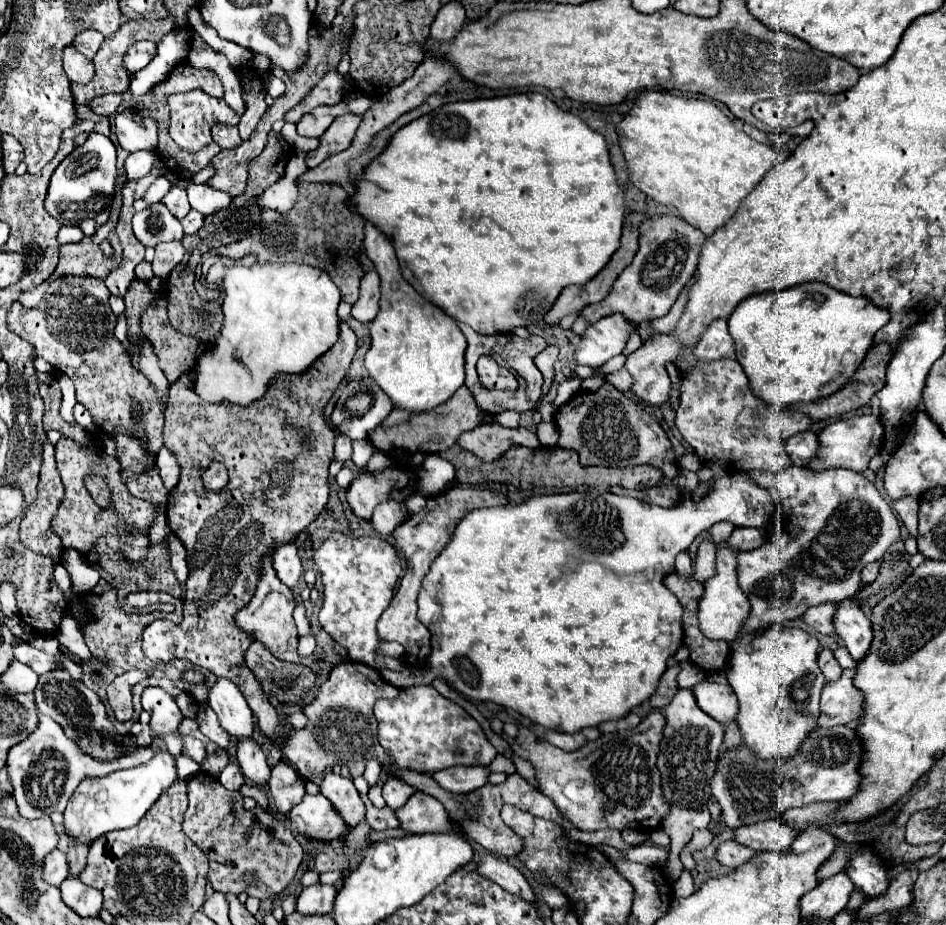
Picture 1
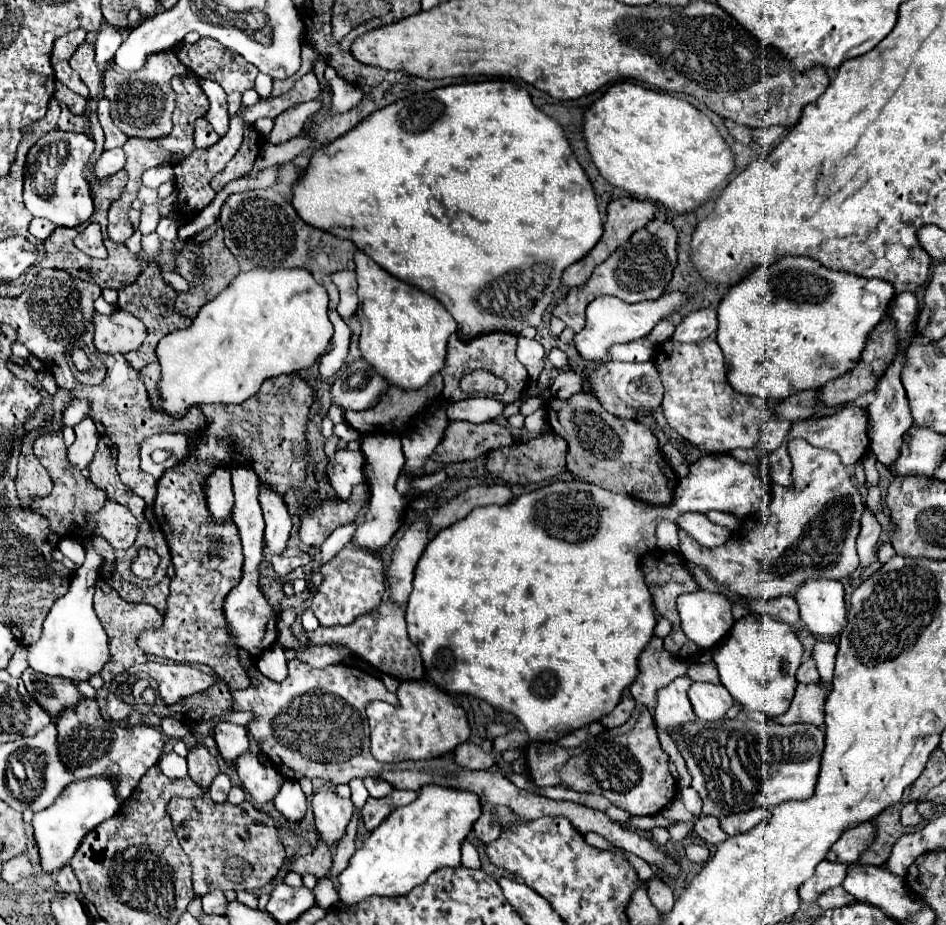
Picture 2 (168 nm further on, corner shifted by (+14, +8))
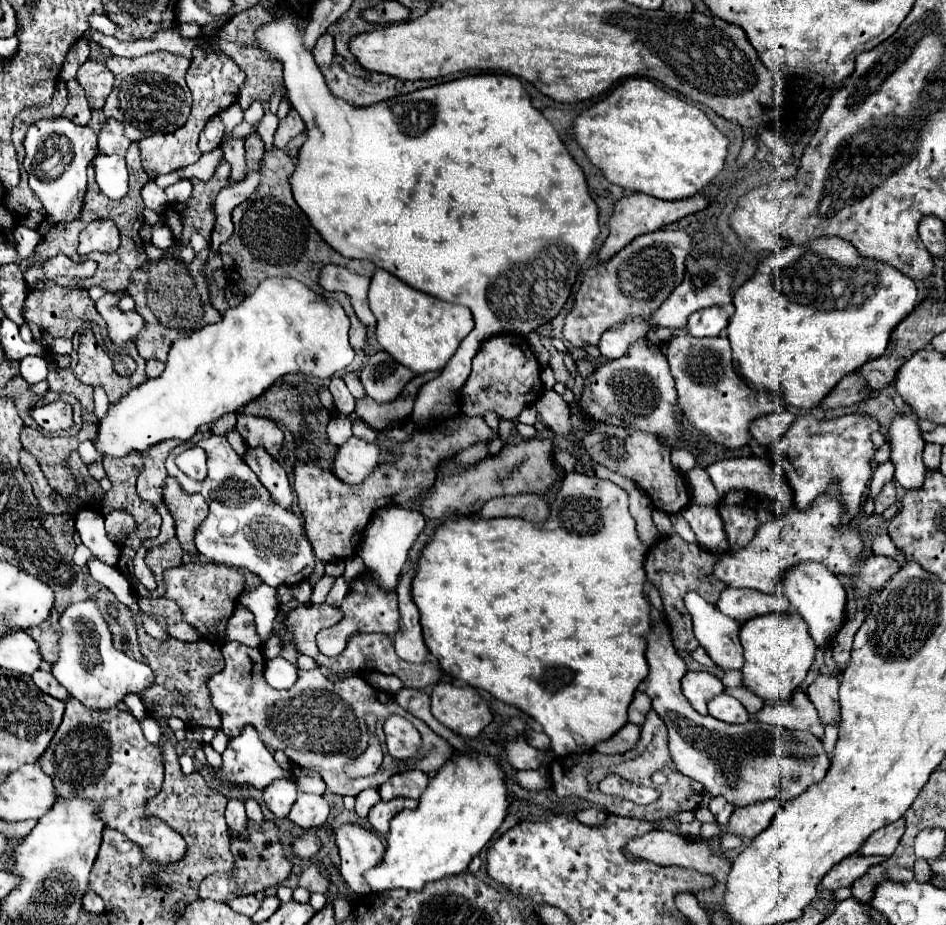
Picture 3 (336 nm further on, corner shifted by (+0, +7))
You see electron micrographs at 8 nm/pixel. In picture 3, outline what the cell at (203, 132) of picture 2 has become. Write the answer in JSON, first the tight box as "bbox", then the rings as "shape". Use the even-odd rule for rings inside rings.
{"bbox":[199,117,225,153],"shape":[[[219,117],[209,119],[207,125],[205,125],[205,129],[203,129],[201,135],[199,135],[199,149],[201,149],[203,153],[207,153],[207,151],[219,147],[219,141],[221,141],[223,133],[225,133],[223,121],[221,121]]]}

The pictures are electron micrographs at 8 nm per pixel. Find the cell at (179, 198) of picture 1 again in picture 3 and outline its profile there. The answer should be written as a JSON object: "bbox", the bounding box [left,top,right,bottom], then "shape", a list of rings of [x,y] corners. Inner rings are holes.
{"bbox":[141,181,169,213],"shape":[[[149,181],[149,183],[143,187],[141,197],[143,197],[143,201],[145,201],[145,207],[153,209],[155,213],[163,213],[163,211],[167,209],[167,205],[169,205],[165,191],[163,191],[161,187],[157,187],[155,181]]]}

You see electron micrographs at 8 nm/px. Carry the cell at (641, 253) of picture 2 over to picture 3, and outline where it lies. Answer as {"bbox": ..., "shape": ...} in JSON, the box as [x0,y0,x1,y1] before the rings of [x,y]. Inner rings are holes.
{"bbox":[563,229,691,349],"shape":[[[659,229],[635,237],[627,247],[615,253],[607,265],[603,261],[589,267],[575,295],[575,305],[565,317],[563,337],[571,345],[583,349],[585,345],[597,345],[601,335],[615,325],[633,319],[649,319],[683,281],[689,245],[691,239],[687,233]]]}

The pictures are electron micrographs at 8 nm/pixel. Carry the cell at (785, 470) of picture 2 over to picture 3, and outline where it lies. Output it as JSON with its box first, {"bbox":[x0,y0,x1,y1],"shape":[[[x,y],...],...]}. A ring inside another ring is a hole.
{"bbox":[771,415,877,525],"shape":[[[799,415],[787,429],[787,435],[771,445],[773,455],[777,457],[793,487],[795,507],[807,509],[819,495],[827,493],[831,483],[837,483],[841,503],[845,507],[841,525],[847,525],[851,519],[855,519],[871,479],[871,459],[875,455],[871,433],[877,429],[877,419],[867,415],[843,415],[831,421],[817,421],[813,415]]]}

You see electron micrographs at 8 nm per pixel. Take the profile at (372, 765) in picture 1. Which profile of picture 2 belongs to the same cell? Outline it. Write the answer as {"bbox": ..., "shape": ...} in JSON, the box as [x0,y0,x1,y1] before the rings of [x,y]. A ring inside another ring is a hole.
{"bbox":[349,778,369,808],"shape":[[[355,778],[353,782],[349,782],[349,786],[351,786],[351,802],[353,802],[357,808],[361,808],[361,806],[363,806],[363,802],[369,798],[369,792],[365,790],[363,780]]]}

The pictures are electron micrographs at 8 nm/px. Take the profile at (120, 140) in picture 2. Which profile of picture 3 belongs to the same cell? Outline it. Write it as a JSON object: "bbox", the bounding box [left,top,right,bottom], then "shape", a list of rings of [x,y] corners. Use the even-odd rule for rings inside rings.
{"bbox":[99,119,129,155],"shape":[[[107,119],[99,131],[99,151],[105,155],[125,155],[129,139],[123,135],[123,123],[117,119]]]}

